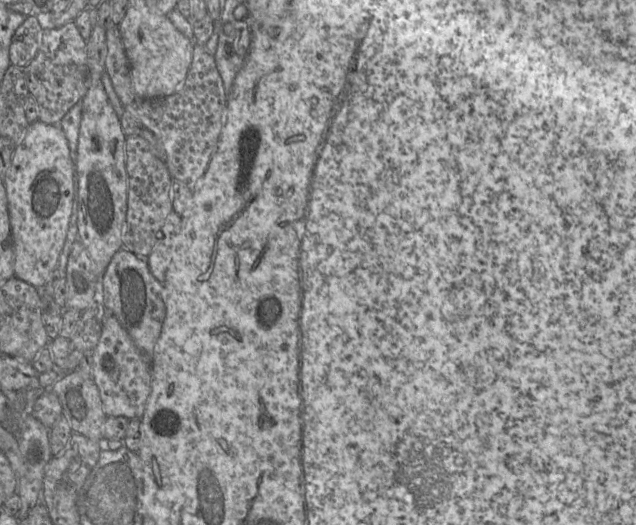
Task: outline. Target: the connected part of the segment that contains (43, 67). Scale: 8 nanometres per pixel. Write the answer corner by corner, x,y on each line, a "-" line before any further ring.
75,20
44,30
36,57
23,68
29,92
38,103
40,121
58,124
86,94
89,72
86,45
87,39
81,34

